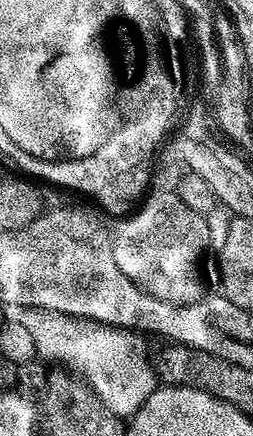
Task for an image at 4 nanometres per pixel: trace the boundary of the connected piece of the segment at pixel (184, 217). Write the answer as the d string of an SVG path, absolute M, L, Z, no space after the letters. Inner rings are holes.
M160 190L157 194L149 193L139 203L138 209L127 215L124 222L116 230L116 235L110 241L112 259L117 269L131 280L133 285L139 286L150 296L173 304L187 304L197 302L202 297L200 290L200 253L204 246L209 245L208 223L205 215L186 208L181 200L171 190Z

